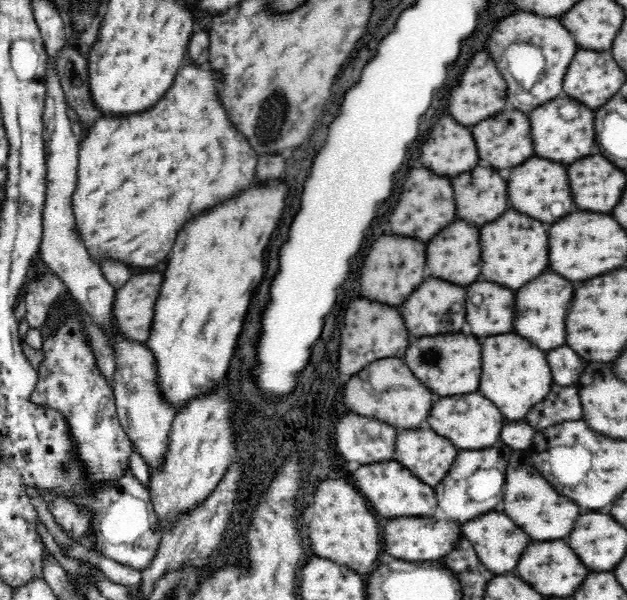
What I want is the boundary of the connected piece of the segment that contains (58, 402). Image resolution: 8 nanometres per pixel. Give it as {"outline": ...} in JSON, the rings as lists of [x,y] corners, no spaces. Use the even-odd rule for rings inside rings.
{"outline":[[[75,319],[61,325],[53,337],[42,341],[42,350],[45,359],[29,400],[44,408],[58,409],[65,416],[76,443],[76,453],[88,467],[91,481],[113,481],[121,477],[128,471],[132,441],[117,416],[111,383],[97,370],[95,354],[81,332],[81,321]]]}

